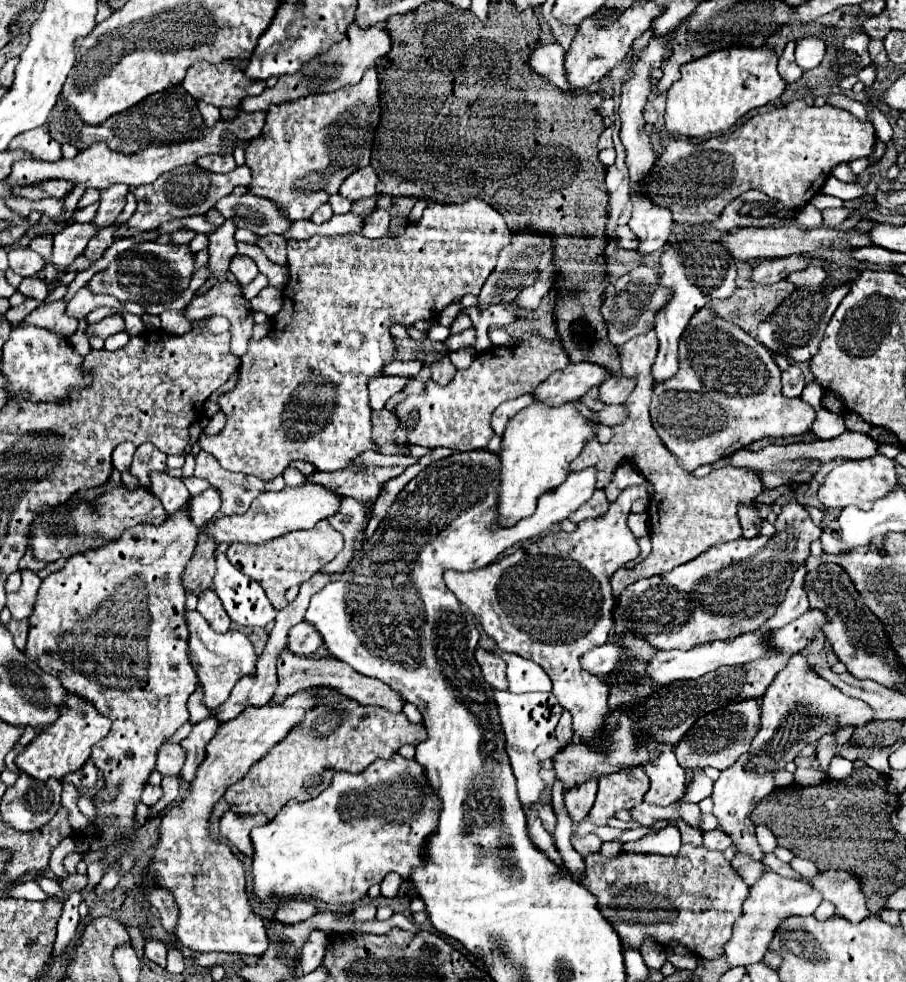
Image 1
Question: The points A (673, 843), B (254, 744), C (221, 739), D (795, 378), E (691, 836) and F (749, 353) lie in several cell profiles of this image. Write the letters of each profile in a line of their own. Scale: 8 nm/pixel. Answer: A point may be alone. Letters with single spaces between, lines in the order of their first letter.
A
B C
D
E
F

